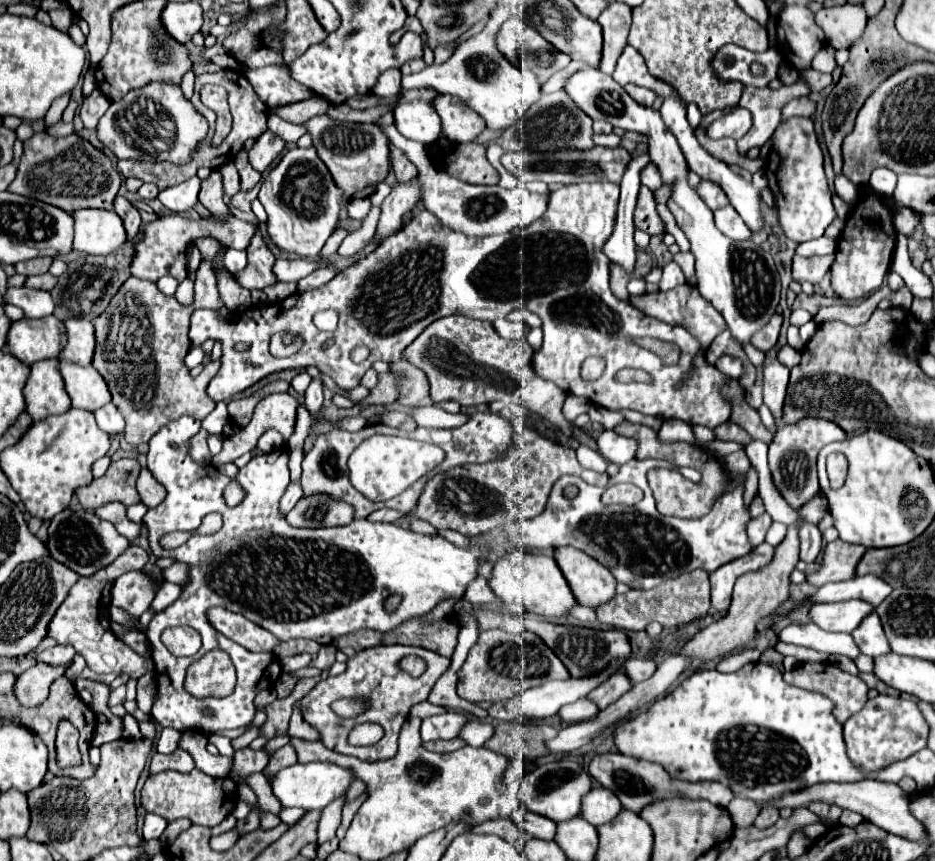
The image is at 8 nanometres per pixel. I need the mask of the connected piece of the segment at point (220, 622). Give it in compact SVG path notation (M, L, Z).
M223 607L209 609L207 618L217 631L225 633L229 639L243 645L249 651L273 651L279 645L273 633L261 629L255 623L249 623L243 615L231 613Z

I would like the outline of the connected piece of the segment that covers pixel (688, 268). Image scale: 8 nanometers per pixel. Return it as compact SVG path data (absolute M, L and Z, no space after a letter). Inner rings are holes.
M689 251L689 253L677 253L675 257L673 257L679 265L681 265L681 269L683 269L683 273L685 273L685 277L689 279L691 275L693 275L693 271L695 271L695 261L693 261L693 253Z

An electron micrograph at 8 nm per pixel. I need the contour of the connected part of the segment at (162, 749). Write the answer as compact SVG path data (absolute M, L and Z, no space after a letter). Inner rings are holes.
M163 729L157 741L157 751L159 753L173 753L179 747L179 739L181 739L181 731L177 729Z

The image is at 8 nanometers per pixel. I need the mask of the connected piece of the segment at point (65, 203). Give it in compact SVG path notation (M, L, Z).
M43 131L25 141L17 177L9 185L9 191L39 199L49 205L57 205L67 211L77 211L85 207L113 209L119 187L121 177L105 153L97 151L91 143L83 141L75 133L55 139Z

